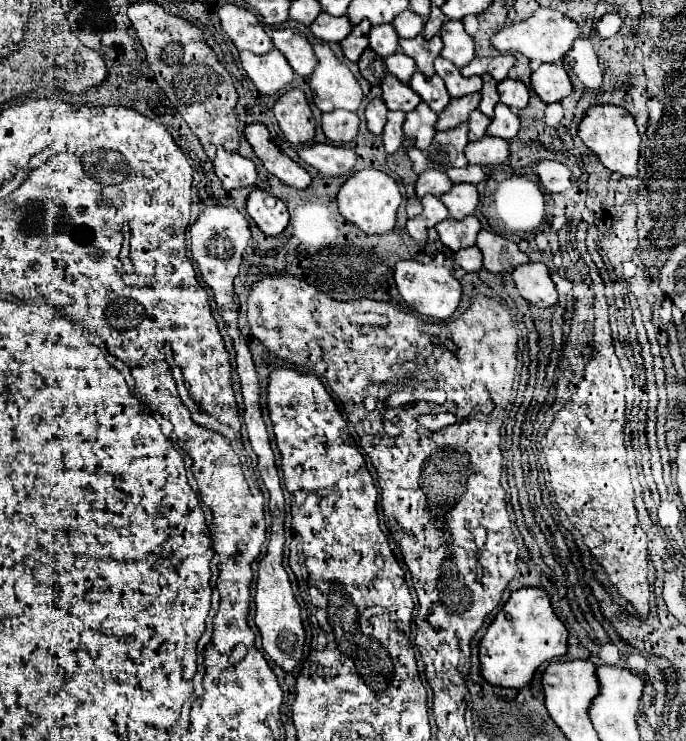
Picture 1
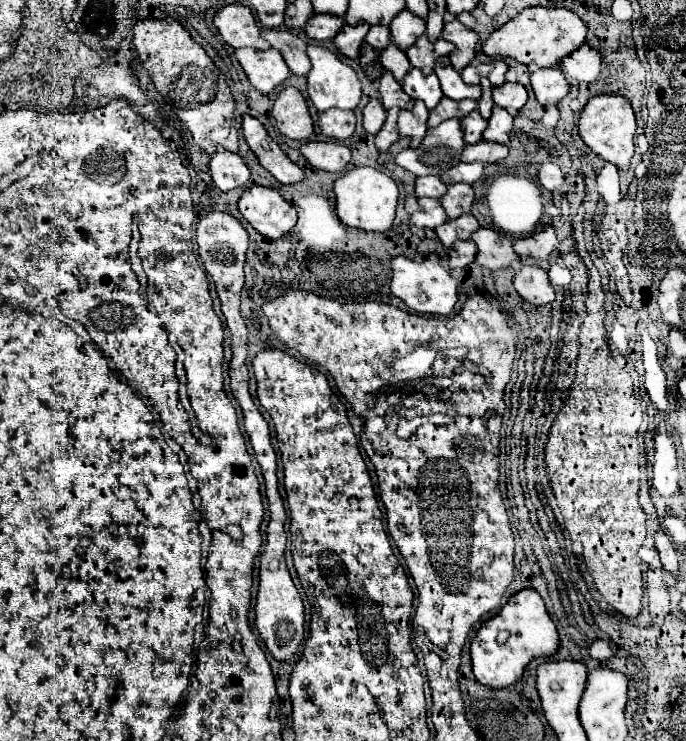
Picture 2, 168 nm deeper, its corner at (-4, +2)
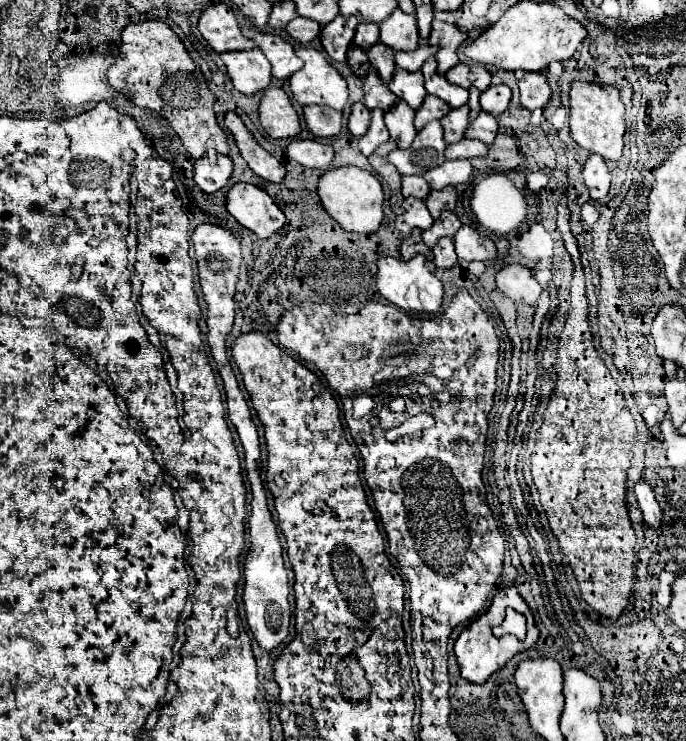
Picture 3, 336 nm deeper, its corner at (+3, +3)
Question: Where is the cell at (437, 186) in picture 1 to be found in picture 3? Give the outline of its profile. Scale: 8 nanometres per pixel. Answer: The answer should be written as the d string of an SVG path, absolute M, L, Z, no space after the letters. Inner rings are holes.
M403 175L401 177L401 193L403 197L419 197L425 199L429 195L429 185L421 175Z

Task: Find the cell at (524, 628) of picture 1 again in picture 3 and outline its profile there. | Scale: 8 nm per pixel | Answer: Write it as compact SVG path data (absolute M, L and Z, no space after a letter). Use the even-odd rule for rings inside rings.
M505 587L505 589L501 589L501 591L493 597L491 607L489 607L483 615L479 615L479 617L457 637L457 641L455 641L455 645L453 645L457 663L459 663L459 667L461 667L461 675L463 675L467 681L471 681L471 683L485 683L497 669L501 669L513 655L519 653L519 639L517 639L517 637L495 637L495 635L491 633L493 625L501 625L501 623L503 623L503 617L505 617L505 609L507 609L507 607L515 607L517 611L525 613L525 617L527 617L527 637L525 637L525 641L521 643L521 647L523 647L523 649L529 649L529 647L533 647L533 645L537 643L537 639L539 639L539 629L535 627L535 619L533 619L533 613L531 613L529 605L523 601L523 597L517 593L515 587Z

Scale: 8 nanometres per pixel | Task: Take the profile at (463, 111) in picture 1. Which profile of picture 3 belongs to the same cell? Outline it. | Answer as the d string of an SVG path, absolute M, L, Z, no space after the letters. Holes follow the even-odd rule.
M427 95L421 107L415 111L415 129L421 131L429 121L443 119L449 111L451 107L447 107L447 103L441 103L441 99L435 99L435 95Z

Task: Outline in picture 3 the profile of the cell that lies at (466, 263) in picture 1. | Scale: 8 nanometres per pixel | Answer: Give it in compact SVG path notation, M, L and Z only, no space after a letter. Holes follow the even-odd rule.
M449 237L439 239L439 243L431 249L431 253L433 253L433 263L437 269L449 269L457 261L453 239L449 239Z

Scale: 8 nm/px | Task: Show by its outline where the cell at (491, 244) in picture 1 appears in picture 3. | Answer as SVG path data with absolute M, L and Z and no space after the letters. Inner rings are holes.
M461 225L461 229L453 237L455 253L463 261L487 261L497 257L495 243L489 237L481 237L469 225Z

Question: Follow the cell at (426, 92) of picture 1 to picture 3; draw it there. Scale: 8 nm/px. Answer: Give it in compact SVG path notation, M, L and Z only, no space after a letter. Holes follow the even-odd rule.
M397 69L391 83L387 85L391 89L391 93L395 93L399 99L403 99L409 107L417 109L423 103L423 97L427 95L425 87L423 87L423 73L421 71L403 71Z

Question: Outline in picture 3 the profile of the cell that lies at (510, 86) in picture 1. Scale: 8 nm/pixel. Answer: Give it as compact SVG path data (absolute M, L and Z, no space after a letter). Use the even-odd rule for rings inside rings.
M491 85L487 91L481 93L481 109L499 117L511 101L511 89L507 85Z

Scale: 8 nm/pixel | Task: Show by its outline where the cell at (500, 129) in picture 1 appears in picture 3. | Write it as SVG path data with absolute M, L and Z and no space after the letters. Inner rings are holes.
M485 111L473 123L469 123L469 127L465 131L467 139L479 139L485 145L491 145L495 135L497 135L497 121L493 115L487 115Z

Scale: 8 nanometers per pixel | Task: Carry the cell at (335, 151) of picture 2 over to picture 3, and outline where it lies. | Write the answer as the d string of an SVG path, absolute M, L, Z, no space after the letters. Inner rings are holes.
M293 139L287 147L287 155L297 163L311 169L327 169L333 161L333 147L319 141Z

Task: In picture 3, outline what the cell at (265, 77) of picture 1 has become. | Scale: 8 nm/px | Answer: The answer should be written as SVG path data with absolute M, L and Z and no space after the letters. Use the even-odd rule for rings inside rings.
M257 47L251 51L229 51L221 55L227 67L227 75L233 87L243 95L253 95L263 91L271 83L271 65L263 51Z

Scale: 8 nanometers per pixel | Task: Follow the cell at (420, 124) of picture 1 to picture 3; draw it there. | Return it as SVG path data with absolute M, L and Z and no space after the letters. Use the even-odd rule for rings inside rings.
M399 101L395 107L391 107L385 113L385 125L389 129L389 135L391 135L391 139L397 141L397 145L401 149L411 147L411 143L417 135L415 127L413 127L413 117L415 117L415 111L403 101Z

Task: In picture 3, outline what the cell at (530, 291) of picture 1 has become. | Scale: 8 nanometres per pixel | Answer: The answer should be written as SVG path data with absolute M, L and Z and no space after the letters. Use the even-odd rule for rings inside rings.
M505 265L497 275L497 289L503 291L515 303L535 305L541 293L541 285L535 281L533 273L523 265Z

